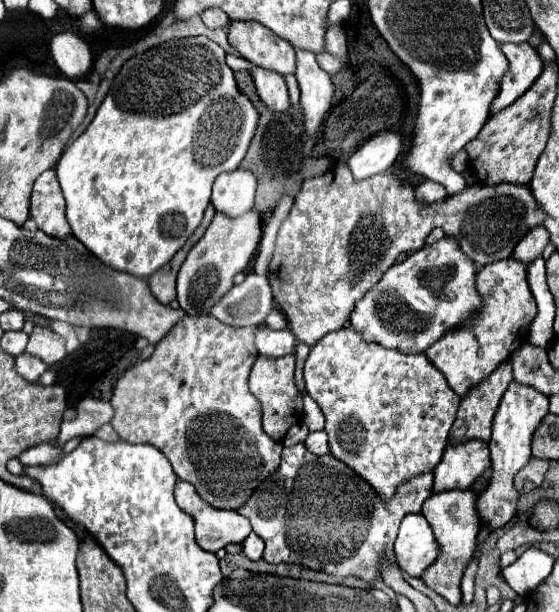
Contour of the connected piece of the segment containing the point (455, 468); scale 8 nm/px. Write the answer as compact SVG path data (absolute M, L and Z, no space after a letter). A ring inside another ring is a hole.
M469 439L467 443L457 443L445 449L441 463L435 467L435 485L433 491L451 491L451 489L469 489L485 469L491 469L489 445L481 439Z

